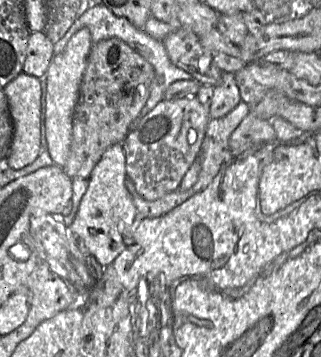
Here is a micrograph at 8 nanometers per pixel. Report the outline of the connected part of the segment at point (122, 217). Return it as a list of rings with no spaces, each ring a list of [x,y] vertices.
[[[116,143],[106,149],[94,167],[88,189],[70,226],[82,253],[93,255],[103,267],[110,265],[126,246],[132,244],[136,207],[126,188],[126,178],[125,152],[122,144]]]

